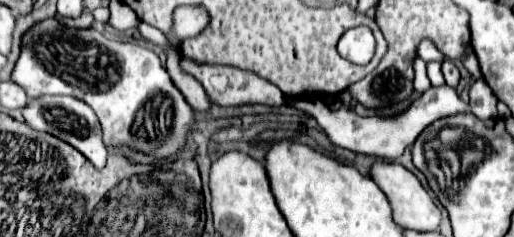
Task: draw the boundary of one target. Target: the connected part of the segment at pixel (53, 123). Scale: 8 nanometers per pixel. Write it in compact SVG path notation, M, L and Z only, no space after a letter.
M45 96L45 98L37 98L33 100L25 110L23 110L25 122L39 130L39 132L49 132L57 138L61 138L63 142L75 146L83 156L87 156L95 168L103 168L107 162L107 148L103 144L103 132L99 126L99 118L95 116L95 112L77 98L71 96Z

